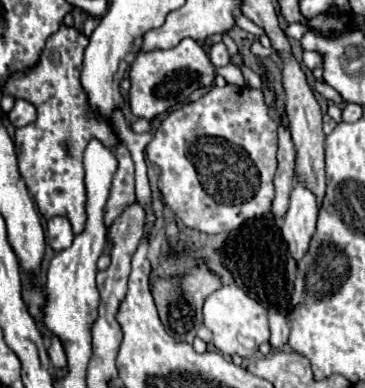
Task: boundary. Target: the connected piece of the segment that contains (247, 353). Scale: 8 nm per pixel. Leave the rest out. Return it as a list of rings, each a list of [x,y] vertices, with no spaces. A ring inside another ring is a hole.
[[[224,285],[208,295],[204,303],[204,325],[214,335],[214,347],[220,349],[224,355],[238,353],[242,357],[252,357],[258,347],[270,339],[268,311],[238,285]]]

